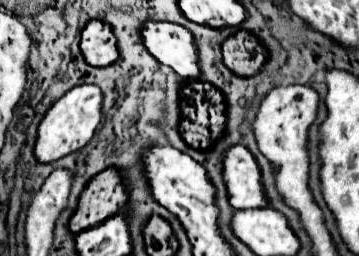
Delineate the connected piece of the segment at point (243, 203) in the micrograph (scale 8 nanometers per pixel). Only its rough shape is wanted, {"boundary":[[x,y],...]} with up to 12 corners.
{"boundary":[[246,146],[222,156],[232,208],[270,206],[260,168]]}

